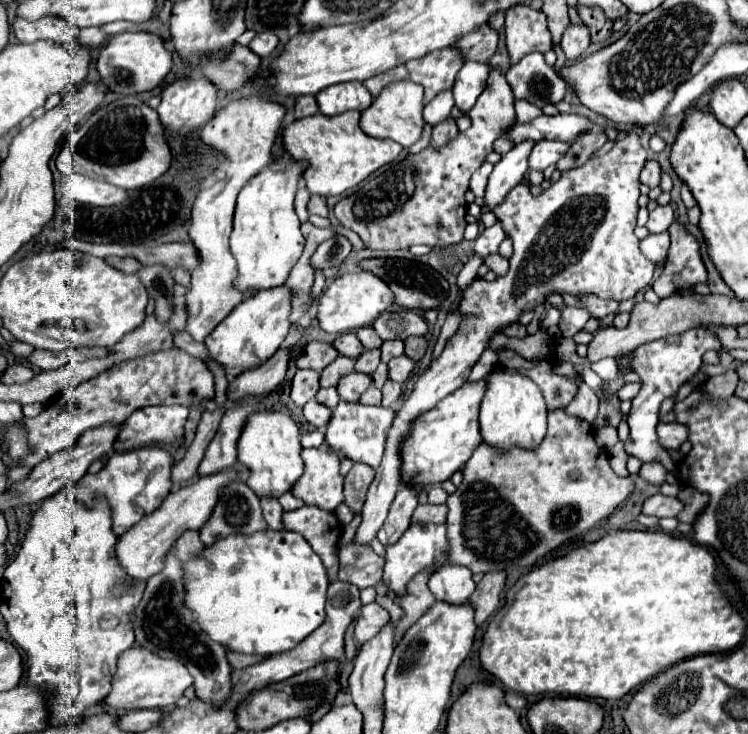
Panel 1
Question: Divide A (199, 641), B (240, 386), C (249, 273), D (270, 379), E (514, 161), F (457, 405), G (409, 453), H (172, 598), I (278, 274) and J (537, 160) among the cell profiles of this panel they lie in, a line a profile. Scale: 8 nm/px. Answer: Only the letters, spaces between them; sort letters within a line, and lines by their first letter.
A H
B D
C I
E
F G
J

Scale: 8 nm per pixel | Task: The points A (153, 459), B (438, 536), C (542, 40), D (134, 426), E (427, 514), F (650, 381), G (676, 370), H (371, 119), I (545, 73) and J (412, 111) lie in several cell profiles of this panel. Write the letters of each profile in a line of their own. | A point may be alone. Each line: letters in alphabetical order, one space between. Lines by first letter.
A
B
C
D
E
F G
H J
I

